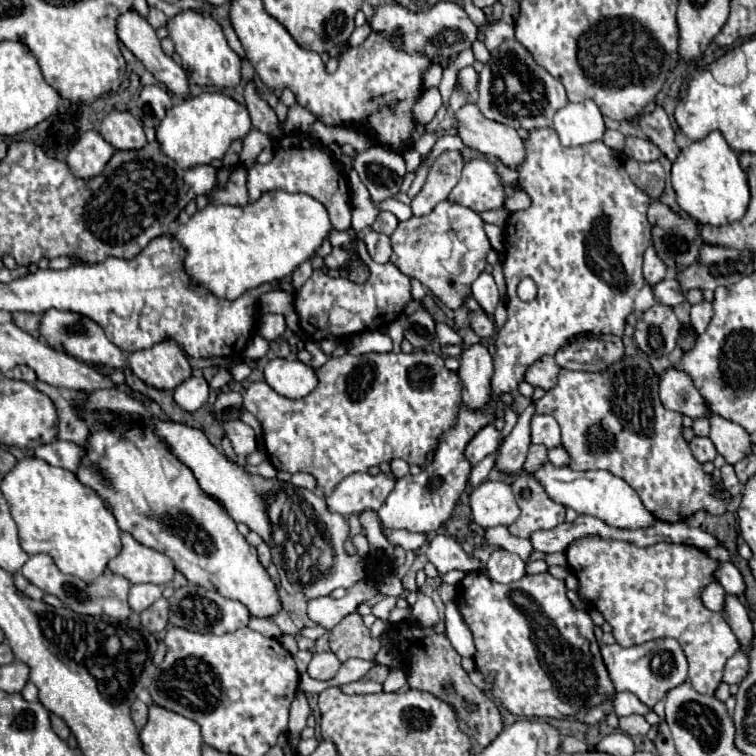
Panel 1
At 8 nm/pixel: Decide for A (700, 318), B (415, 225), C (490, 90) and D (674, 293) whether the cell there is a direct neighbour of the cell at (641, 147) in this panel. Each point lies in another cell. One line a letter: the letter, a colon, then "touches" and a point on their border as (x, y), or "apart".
A: apart
B: apart
C: apart
D: apart

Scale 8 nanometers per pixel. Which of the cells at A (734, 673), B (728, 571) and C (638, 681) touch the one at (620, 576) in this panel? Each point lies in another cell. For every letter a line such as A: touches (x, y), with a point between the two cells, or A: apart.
A: touches (725, 662)
B: touches (715, 572)
C: touches (659, 638)

